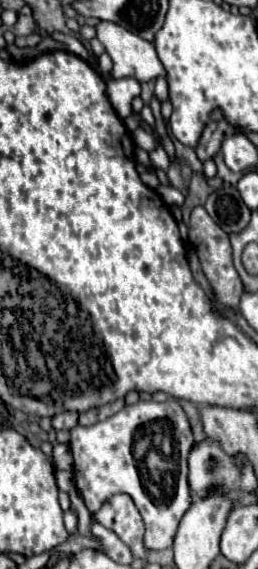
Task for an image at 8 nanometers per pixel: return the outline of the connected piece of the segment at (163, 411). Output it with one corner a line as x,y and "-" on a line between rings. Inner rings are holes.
139,401
135,405
123,407
103,423
73,427
69,447
75,459
77,477
83,479
79,493
89,513
95,515
111,495
127,493
143,517
145,547
171,547
179,519
193,503
187,489
187,455
191,445
193,431
187,415
179,403
169,401

